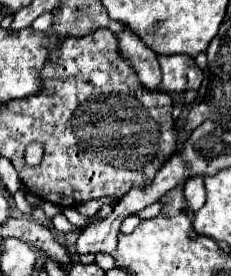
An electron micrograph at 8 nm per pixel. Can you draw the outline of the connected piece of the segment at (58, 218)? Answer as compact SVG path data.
M57 213L57 215L53 217L53 227L55 227L57 231L63 231L63 233L69 233L69 231L81 231L81 229L77 229L75 225L71 225L71 223L65 219L63 213Z

